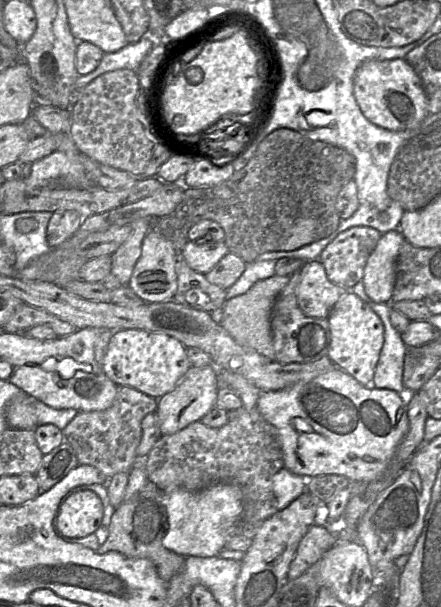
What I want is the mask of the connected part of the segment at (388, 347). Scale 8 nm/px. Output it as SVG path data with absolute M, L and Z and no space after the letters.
M362 281L351 290L379 316L384 325L384 345L374 372L372 386L377 389L388 389L405 395L409 403L409 394L403 385L403 366L407 346L390 322L391 304L373 302L365 292Z

